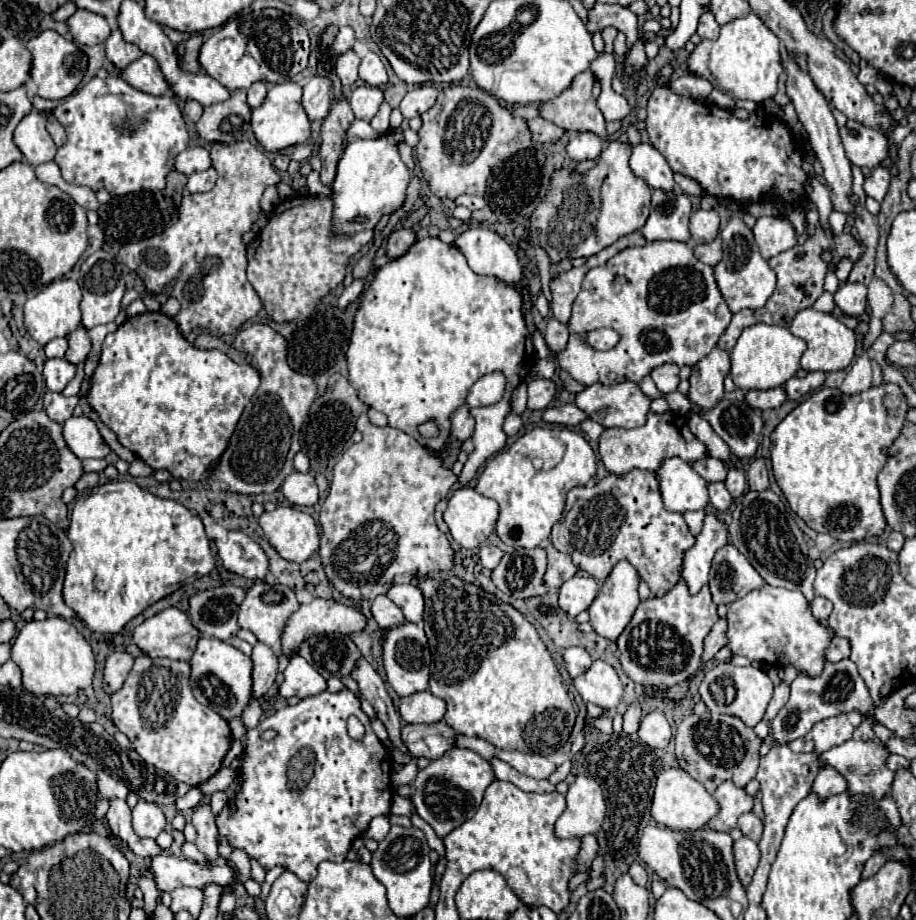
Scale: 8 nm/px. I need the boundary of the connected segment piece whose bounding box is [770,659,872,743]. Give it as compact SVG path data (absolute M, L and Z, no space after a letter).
M842 659L838 663L828 663L820 677L812 679L808 675L798 675L790 685L790 699L780 709L776 719L770 725L770 731L778 743L788 743L792 739L798 739L810 731L810 727L822 719L834 717L838 713L846 713L858 709L866 717L872 717L872 699L868 693L866 683L858 675L858 669L854 661Z

